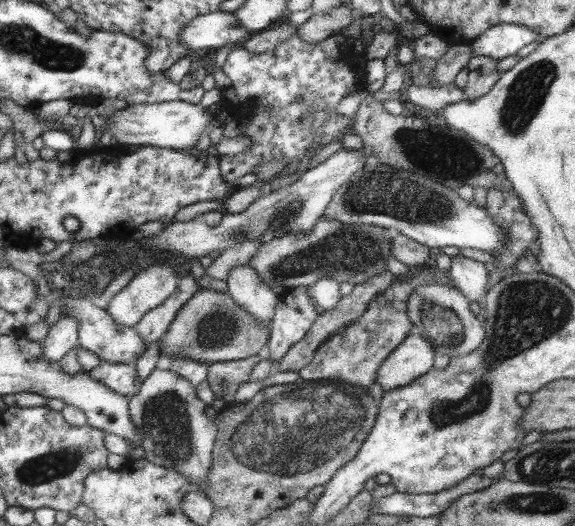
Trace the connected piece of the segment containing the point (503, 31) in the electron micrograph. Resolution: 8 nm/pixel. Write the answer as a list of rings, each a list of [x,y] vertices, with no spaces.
[[[499,23],[488,28],[478,38],[468,42],[471,57],[483,56],[499,61],[513,56],[519,48],[531,44],[537,38],[537,32],[519,24]]]

